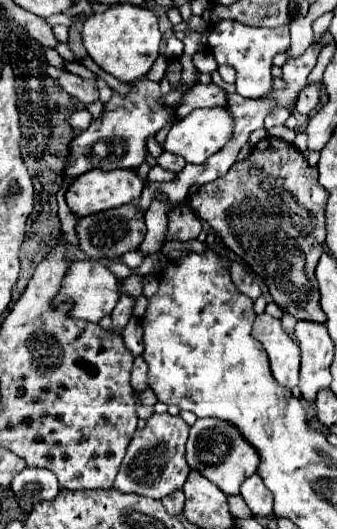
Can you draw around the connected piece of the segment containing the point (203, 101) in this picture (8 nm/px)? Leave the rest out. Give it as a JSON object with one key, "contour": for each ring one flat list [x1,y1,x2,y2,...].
{"contour":[[215,83,209,85,195,85,191,93,183,97,183,101,177,107,179,117,187,117,191,111,199,107,217,107,217,105,227,105,227,91]]}

